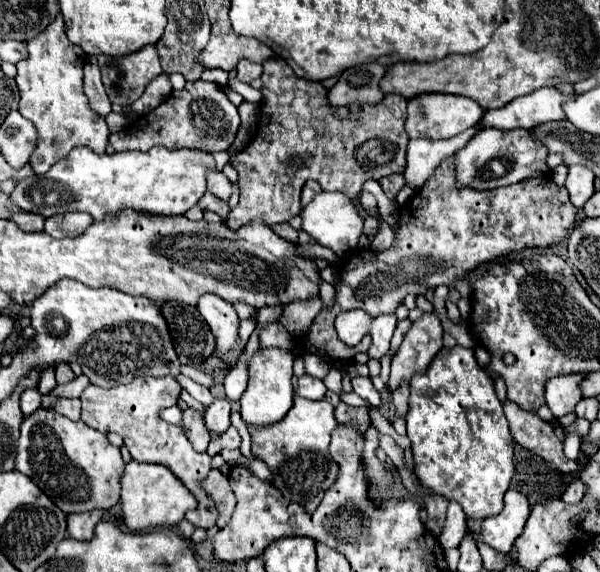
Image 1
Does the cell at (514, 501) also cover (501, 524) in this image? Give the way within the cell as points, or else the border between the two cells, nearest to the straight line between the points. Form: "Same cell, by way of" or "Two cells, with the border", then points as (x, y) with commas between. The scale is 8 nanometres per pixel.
Same cell, by way of (513, 516)

